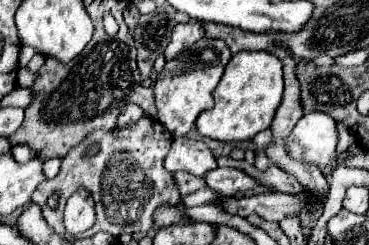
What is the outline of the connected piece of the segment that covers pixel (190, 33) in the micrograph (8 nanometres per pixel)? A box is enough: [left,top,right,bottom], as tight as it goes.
[165,22,203,60]

